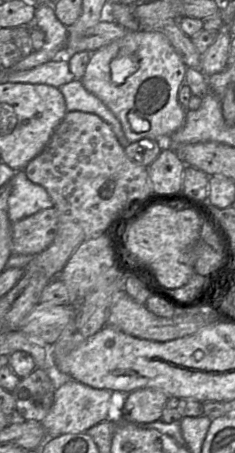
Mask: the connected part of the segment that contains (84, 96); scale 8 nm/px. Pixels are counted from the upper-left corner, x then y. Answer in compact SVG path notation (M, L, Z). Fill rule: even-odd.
M74 79L58 89L64 96L68 112L81 111L99 116L110 125L123 148L130 144L118 118L98 97L85 89L81 80Z

